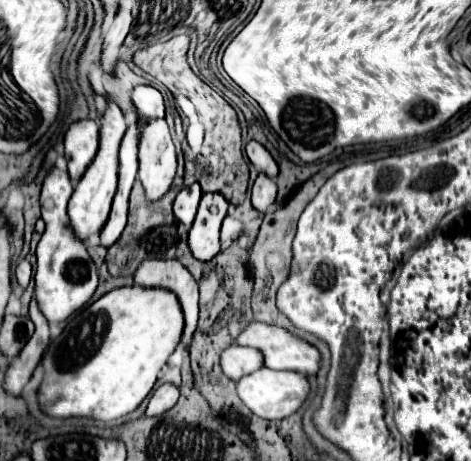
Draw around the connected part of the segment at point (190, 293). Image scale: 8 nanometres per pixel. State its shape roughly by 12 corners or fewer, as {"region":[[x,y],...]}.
{"region":[[146,259],[134,285],[168,287],[180,299],[190,345],[198,283],[178,259]]}

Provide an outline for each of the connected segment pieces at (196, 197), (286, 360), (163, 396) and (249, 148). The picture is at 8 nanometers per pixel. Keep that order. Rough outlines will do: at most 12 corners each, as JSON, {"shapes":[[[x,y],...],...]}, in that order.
{"shapes":[[[200,183],[184,187],[174,215],[192,225],[202,197]],[[258,321],[236,345],[264,351],[270,369],[316,375],[320,351],[284,327]],[[162,383],[146,415],[162,415],[180,397],[180,387]],[[254,139],[246,145],[246,155],[258,171],[272,179],[278,165],[268,149]]]}

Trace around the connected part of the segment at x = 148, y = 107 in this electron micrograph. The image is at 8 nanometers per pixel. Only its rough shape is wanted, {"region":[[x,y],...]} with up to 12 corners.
{"region":[[150,85],[132,91],[132,103],[148,119],[164,117],[162,93]]}

